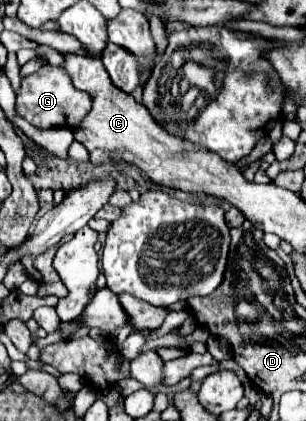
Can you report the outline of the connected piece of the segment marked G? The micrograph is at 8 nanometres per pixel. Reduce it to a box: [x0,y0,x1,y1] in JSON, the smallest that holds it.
[16,66,90,128]

